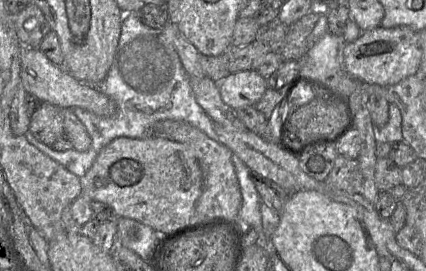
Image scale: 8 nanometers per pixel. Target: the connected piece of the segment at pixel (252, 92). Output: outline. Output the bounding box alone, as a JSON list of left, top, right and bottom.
[217,70,267,109]

